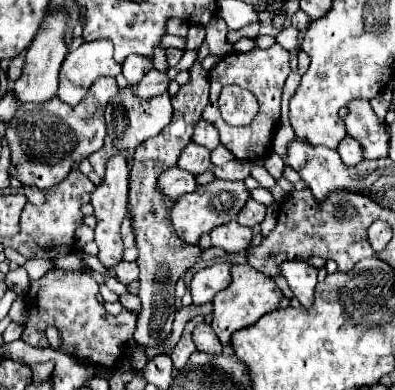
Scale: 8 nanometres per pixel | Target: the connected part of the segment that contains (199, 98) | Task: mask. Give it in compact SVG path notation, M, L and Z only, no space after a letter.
M196 62L190 68L190 82L186 86L180 86L180 90L172 96L172 108L174 118L172 122L154 138L144 140L132 158L132 170L130 170L130 202L128 212L132 216L132 224L136 230L136 244L138 244L138 266L140 266L140 300L142 310L138 314L138 326L134 332L134 342L142 348L160 346L172 332L174 322L174 286L182 272L186 272L190 266L196 264L200 256L200 248L194 248L190 244L182 244L178 240L174 228L170 228L170 208L174 200L166 200L166 196L158 196L156 180L158 176L168 170L170 166L176 166L180 152L184 146L190 144L190 136L194 132L196 122L202 116L202 110L208 104L208 72L202 68L200 62Z

